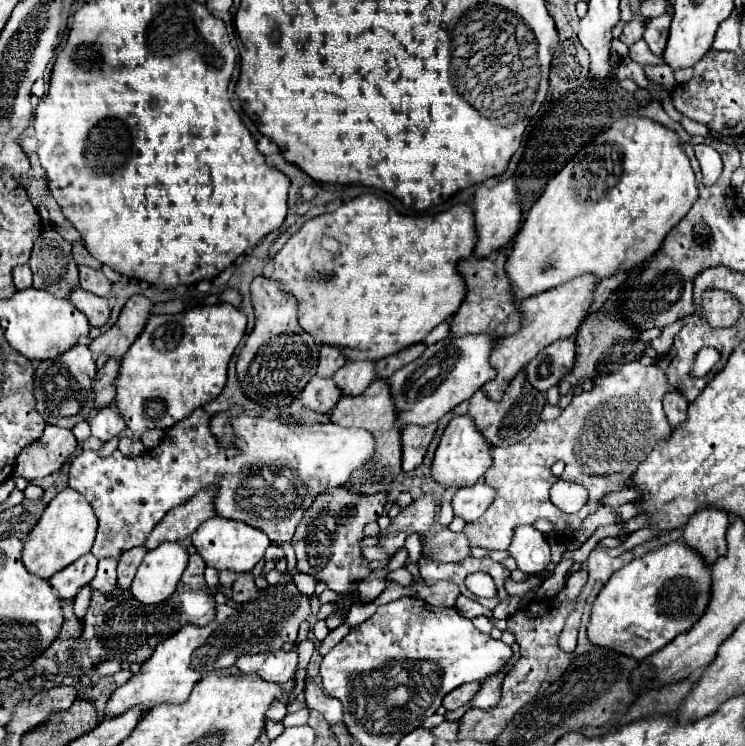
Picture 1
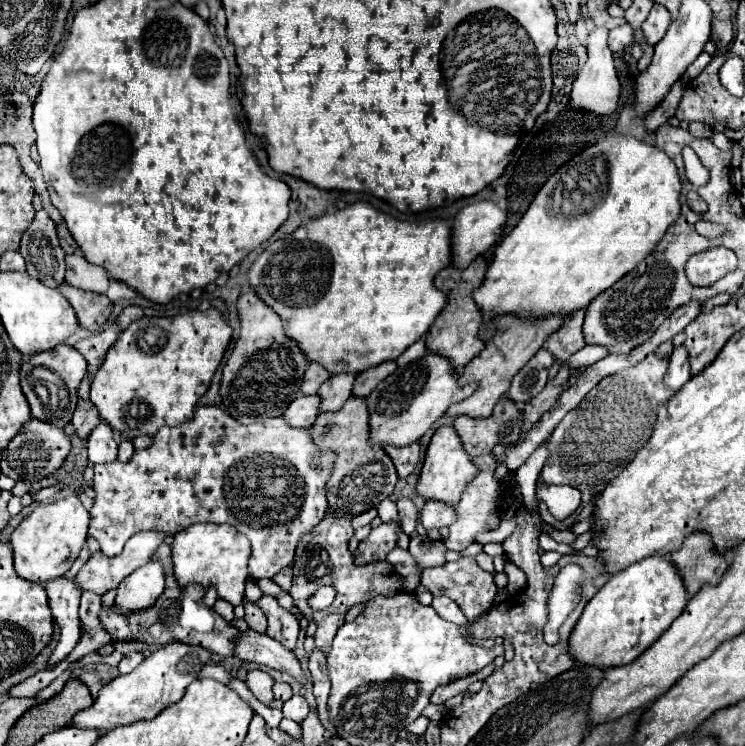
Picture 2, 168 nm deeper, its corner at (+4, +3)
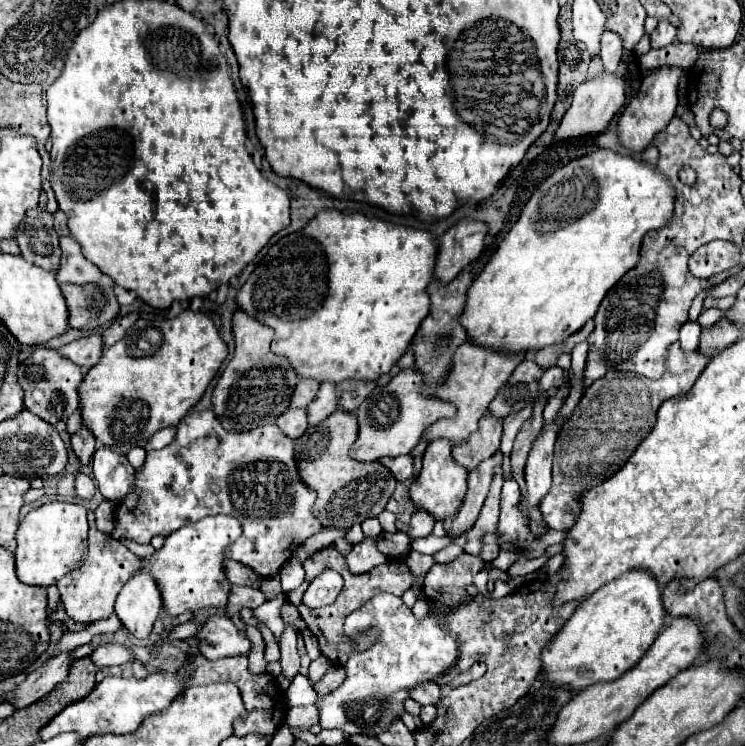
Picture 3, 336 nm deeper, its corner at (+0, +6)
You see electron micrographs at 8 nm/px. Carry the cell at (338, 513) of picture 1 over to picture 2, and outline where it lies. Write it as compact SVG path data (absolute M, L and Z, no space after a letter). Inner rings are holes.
M326 511L324 519L308 533L300 537L300 543L296 547L294 557L294 583L290 589L290 595L296 603L296 607L304 613L306 619L314 619L318 623L316 631L316 647L324 653L332 647L332 639L336 631L344 625L344 615L352 605L364 603L376 595L394 595L400 591L398 575L394 567L390 567L386 561L374 561L368 565L356 565L354 555L348 551L348 541L354 535L354 529L350 525L352 515L334 515L332 511ZM330 585L336 589L336 599L330 607L322 611L314 611L308 605L308 599L316 593L316 589Z

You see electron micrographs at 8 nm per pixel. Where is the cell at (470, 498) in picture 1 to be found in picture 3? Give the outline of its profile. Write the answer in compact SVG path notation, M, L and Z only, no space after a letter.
M418 510L418 512L414 512L412 518L410 518L410 524L408 524L406 534L408 534L412 540L424 538L424 536L428 536L428 534L432 532L434 522L436 522L436 520L434 520L432 516L428 516L428 512Z

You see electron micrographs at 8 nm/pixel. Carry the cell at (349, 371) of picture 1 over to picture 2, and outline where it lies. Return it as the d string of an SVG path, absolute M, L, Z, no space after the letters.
M338 373L324 381L324 385L318 389L322 397L322 411L338 411L352 397L354 381L354 373Z

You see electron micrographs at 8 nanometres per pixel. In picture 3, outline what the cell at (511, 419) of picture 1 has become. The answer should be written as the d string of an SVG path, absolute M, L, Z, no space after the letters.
M486 414L480 420L480 428L464 442L464 446L452 448L452 458L456 464L464 466L468 472L478 468L478 464L490 456L494 456L500 448L502 438L502 420Z

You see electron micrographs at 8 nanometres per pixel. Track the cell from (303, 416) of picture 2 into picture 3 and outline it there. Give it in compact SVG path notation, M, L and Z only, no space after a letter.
M288 410L288 412L280 414L280 418L276 420L276 426L282 430L282 434L296 440L306 432L308 422L304 416L304 410Z

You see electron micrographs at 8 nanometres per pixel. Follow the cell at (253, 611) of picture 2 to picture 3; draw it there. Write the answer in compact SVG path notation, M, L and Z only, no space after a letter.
M258 624L258 628L260 628L260 632L262 632L262 636L264 636L264 642L266 642L266 650L264 650L264 658L266 658L266 662L278 662L280 660L280 648L278 648L278 644L274 642L274 636L272 636L272 632L270 632L270 628L266 626L266 624Z

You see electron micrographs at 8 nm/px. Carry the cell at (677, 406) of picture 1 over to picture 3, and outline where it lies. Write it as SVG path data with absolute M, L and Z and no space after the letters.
M694 320L694 322L686 322L684 326L682 326L682 330L680 330L680 342L682 342L682 346L684 346L684 350L694 350L696 346L698 346L698 338L700 338L700 324L698 324L698 320Z

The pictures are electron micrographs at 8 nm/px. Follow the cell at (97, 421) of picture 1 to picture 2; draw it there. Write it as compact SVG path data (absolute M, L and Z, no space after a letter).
M100 421L96 429L88 435L88 459L90 463L108 463L118 455L118 443L114 439L114 429L106 421Z

